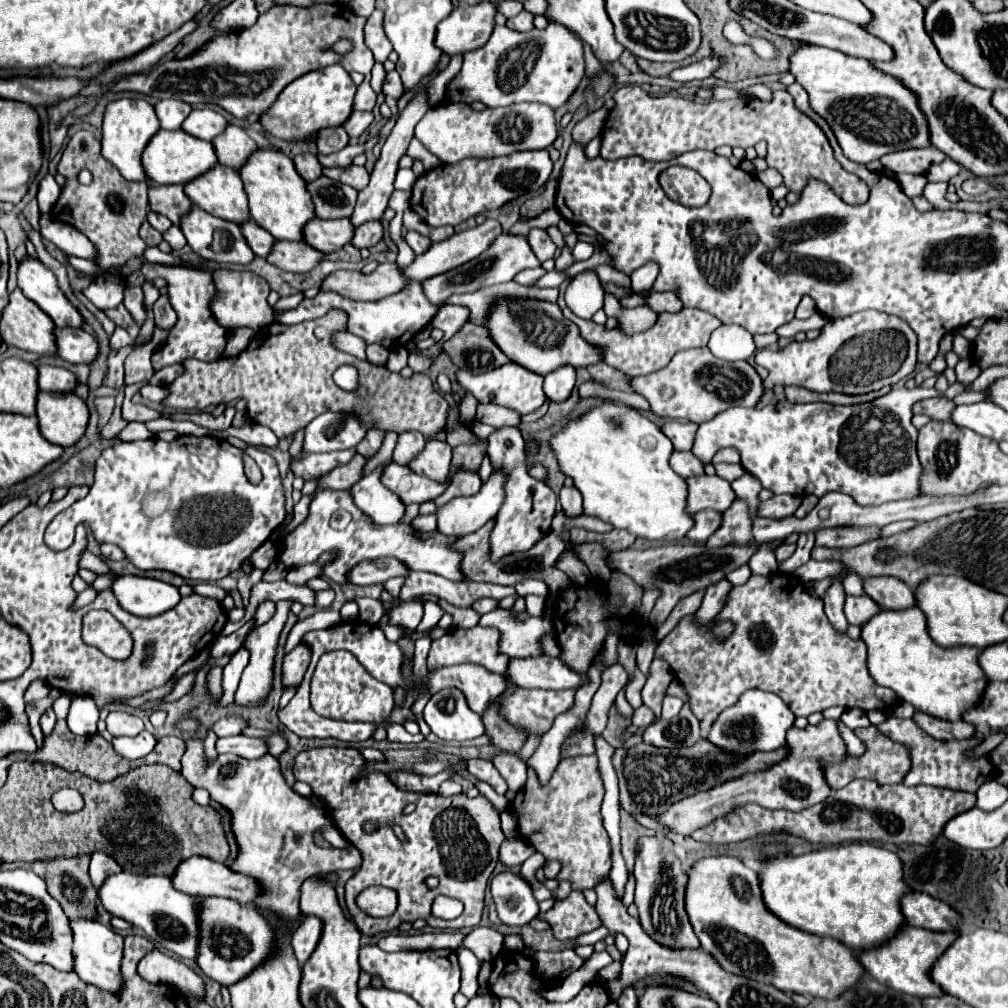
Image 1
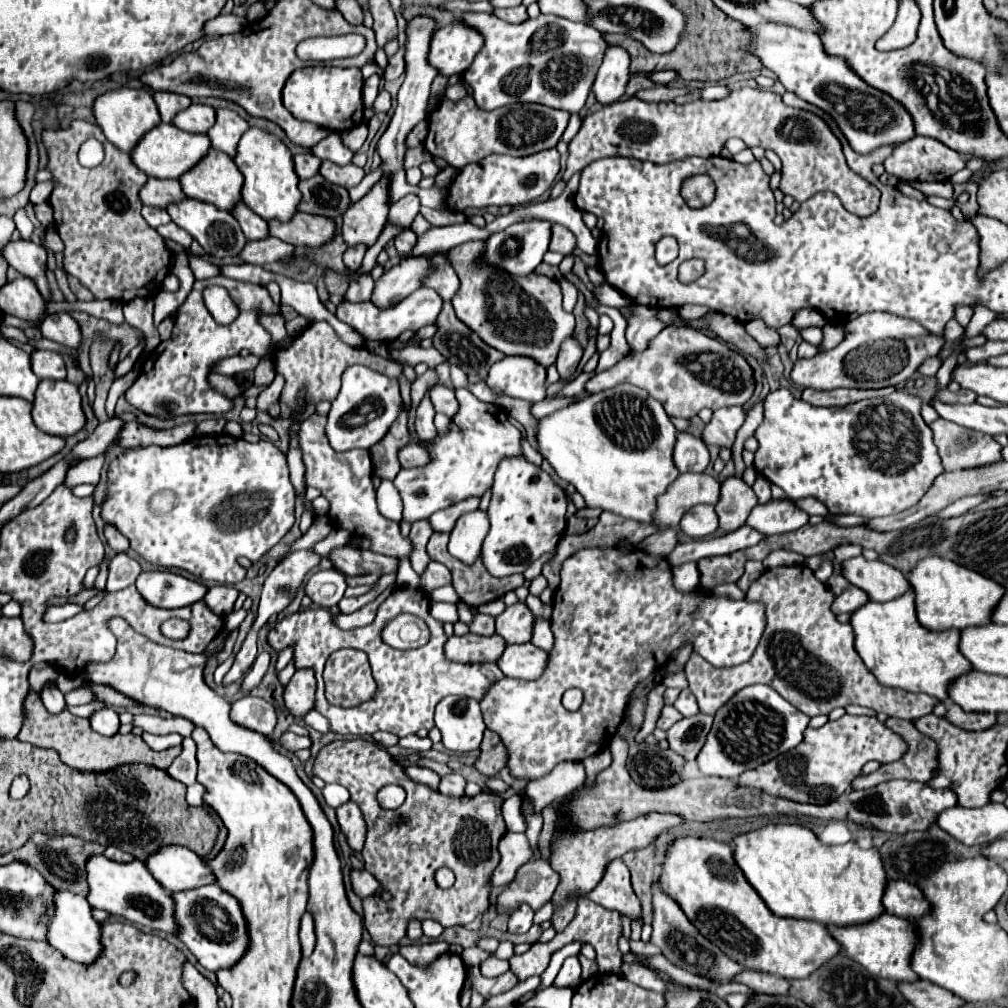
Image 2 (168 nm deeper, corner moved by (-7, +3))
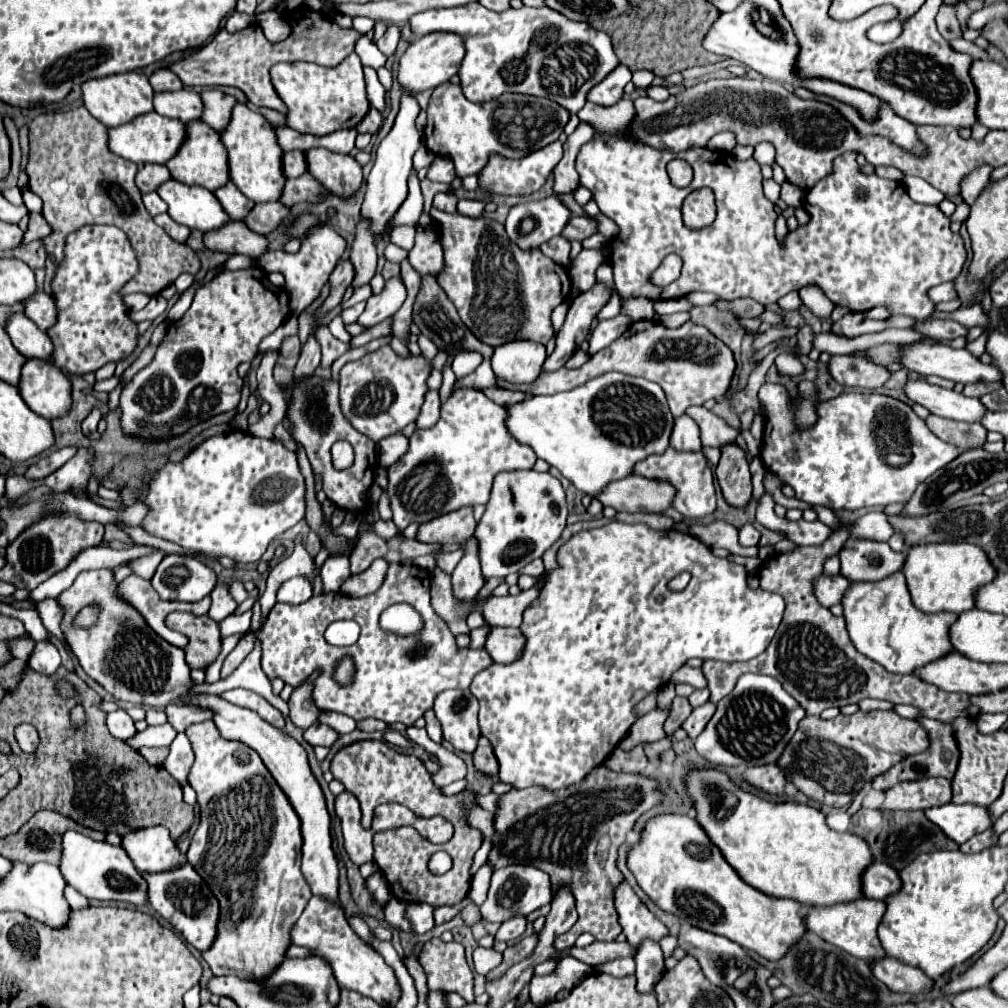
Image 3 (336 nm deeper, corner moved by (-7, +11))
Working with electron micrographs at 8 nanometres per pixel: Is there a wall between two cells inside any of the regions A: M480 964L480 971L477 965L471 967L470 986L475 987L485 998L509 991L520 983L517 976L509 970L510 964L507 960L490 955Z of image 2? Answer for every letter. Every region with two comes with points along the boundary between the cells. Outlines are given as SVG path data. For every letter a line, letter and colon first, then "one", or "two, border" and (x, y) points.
A: two, border (508, 969), (495, 977), (485, 976), (480, 970)

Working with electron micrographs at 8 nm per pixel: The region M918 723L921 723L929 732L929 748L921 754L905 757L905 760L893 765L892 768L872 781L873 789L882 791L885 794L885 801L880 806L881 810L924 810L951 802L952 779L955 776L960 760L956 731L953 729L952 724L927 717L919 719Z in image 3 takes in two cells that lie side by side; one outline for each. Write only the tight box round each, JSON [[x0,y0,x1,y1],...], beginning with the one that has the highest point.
[[872,717,960,792],[881,777,952,810]]

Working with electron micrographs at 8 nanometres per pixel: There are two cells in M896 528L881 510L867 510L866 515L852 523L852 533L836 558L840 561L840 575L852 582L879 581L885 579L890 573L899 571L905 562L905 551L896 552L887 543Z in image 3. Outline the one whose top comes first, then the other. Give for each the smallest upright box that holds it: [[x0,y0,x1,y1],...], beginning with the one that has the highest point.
[[850,510,896,542],[836,537,905,582]]

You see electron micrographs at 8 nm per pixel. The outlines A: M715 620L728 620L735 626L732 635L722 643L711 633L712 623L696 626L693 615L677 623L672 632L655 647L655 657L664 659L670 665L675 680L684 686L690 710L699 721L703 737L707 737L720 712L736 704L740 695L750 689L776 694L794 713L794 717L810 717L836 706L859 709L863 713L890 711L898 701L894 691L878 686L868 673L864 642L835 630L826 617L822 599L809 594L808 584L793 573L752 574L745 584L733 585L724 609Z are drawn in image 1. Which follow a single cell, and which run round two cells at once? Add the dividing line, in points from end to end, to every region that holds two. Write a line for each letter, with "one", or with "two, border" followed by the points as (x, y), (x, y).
A: one

